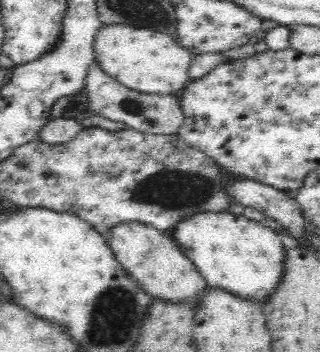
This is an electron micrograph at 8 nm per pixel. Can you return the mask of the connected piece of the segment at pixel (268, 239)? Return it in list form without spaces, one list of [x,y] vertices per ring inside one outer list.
[[[198,212],[182,217],[168,232],[180,248],[180,252],[192,261],[196,270],[204,277],[208,287],[219,288],[234,295],[264,302],[268,292],[279,283],[284,267],[285,246],[274,227],[266,222],[256,222],[244,214],[232,212]]]

